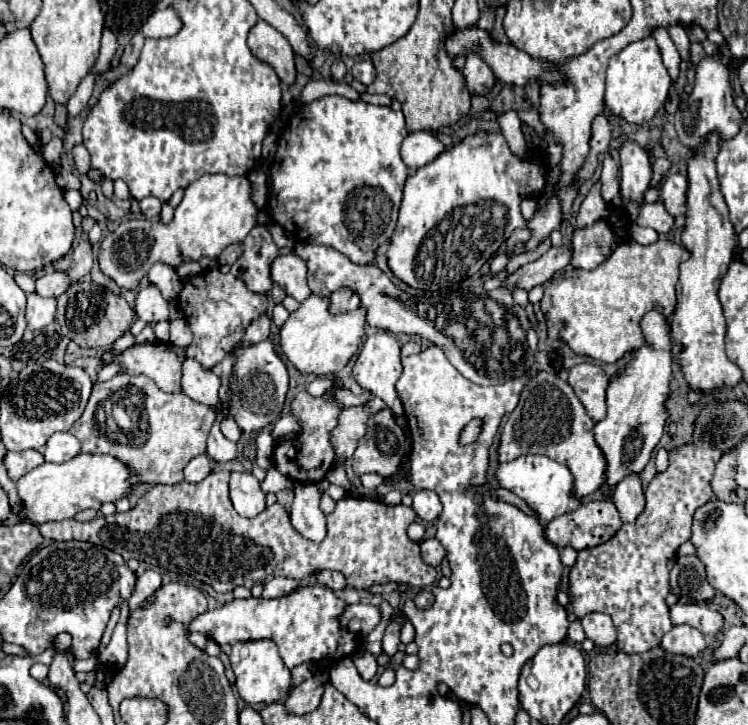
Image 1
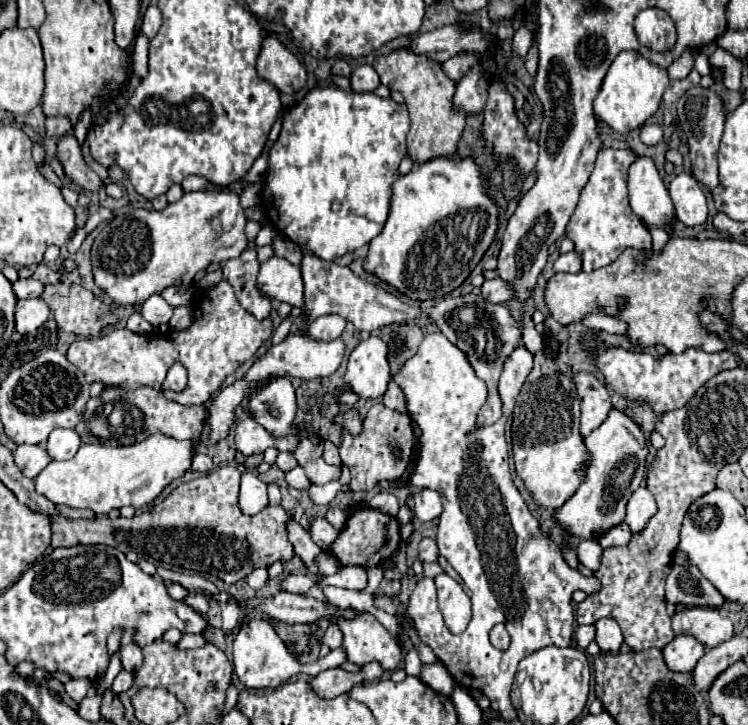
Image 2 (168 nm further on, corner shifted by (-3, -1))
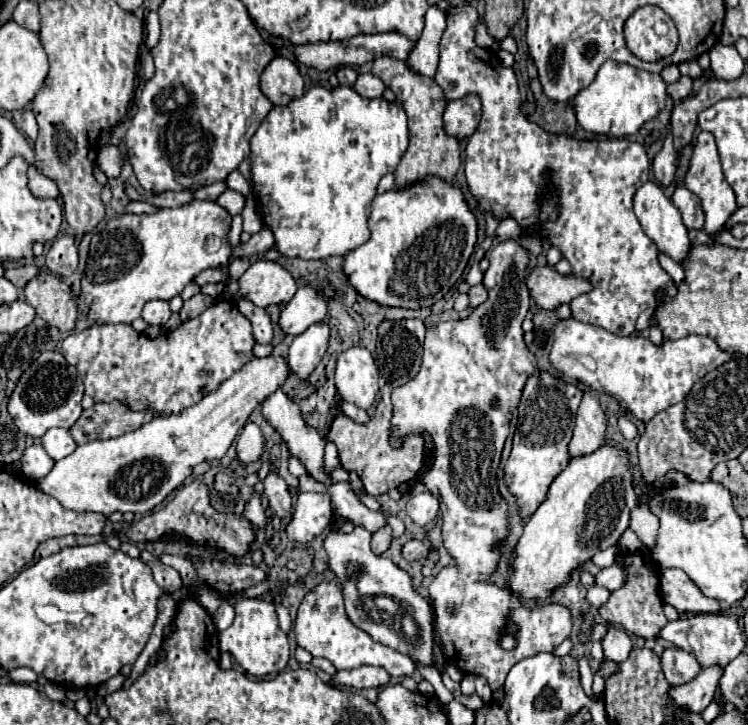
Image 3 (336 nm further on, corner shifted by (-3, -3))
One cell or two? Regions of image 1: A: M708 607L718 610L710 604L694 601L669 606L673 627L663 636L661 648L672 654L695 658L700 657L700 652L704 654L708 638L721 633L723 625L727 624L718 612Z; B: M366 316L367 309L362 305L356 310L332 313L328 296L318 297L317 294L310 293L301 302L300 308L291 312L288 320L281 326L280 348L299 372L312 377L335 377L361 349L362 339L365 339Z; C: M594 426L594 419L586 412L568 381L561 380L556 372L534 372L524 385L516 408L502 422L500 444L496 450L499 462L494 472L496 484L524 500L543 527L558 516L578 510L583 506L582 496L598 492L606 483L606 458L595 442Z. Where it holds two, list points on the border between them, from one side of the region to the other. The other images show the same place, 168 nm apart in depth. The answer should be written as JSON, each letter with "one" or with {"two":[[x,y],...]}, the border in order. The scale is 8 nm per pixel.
{"A":{"two":[[673,625],[681,623],[692,625],[707,638]]},"B":"one","C":{"two":[[499,463],[528,453],[551,457],[569,469],[573,476],[573,491],[579,498]]}}

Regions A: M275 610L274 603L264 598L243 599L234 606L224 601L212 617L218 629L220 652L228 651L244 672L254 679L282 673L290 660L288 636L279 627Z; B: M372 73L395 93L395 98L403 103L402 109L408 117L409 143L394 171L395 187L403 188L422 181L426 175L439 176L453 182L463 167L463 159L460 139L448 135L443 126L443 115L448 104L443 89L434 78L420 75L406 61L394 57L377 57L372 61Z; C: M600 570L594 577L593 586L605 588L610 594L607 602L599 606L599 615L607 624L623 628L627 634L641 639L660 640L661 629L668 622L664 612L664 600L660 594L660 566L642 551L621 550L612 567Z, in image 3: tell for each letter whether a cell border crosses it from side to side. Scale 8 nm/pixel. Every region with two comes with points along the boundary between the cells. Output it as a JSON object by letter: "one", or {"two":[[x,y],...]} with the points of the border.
{"A":{"two":[[234,606],[233,611],[235,613],[231,624],[218,632]]},"B":"one","C":{"two":[[614,563],[623,571],[625,579],[615,590],[610,592]]}}

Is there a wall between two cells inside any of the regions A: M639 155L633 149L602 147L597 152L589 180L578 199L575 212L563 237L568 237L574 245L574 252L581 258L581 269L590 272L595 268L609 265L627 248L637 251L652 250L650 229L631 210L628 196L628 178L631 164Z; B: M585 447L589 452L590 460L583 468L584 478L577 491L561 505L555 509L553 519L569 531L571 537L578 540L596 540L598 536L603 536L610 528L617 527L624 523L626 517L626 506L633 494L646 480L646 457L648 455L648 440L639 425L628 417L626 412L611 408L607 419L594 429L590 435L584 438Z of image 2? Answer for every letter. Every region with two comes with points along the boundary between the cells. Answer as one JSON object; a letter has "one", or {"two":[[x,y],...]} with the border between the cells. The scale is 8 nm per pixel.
{"A":"one","B":"one"}

